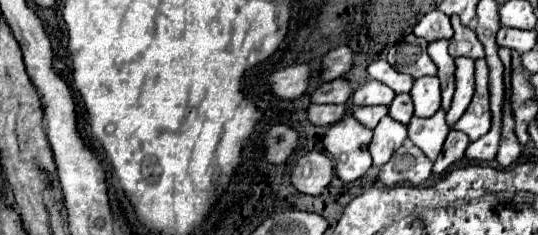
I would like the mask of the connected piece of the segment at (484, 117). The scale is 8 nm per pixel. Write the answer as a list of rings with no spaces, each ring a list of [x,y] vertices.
[[[476,60],[476,94],[472,98],[470,108],[452,128],[468,134],[472,142],[490,130],[490,90],[486,60]]]

